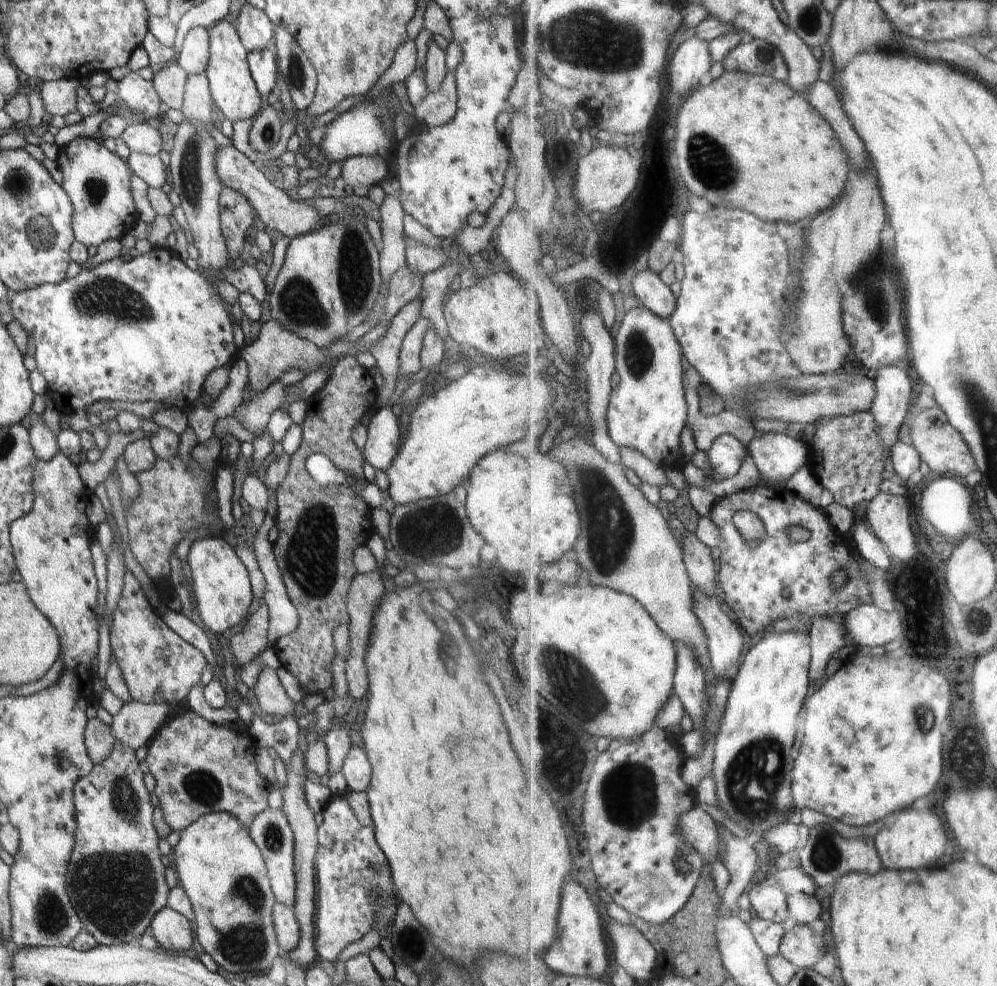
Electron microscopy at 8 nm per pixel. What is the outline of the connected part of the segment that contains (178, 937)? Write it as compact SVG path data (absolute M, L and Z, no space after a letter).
M166 906L154 915L150 928L160 948L175 953L190 953L194 929L186 916Z

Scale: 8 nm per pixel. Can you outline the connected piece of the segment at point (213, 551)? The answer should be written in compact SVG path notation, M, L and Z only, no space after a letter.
M206 536L196 539L190 546L186 562L190 567L193 586L190 587L196 598L202 622L216 636L224 638L224 634L241 622L250 618L249 609L252 605L252 587L248 571L235 549L228 545L222 536Z

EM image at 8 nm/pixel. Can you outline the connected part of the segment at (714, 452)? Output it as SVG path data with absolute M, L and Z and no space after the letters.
M723 434L715 439L707 454L717 480L733 479L742 470L749 451L734 434Z

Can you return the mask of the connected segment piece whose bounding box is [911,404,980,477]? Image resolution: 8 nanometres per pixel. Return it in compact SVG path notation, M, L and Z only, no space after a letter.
M938 404L935 407L924 409L918 416L916 424L911 427L911 438L913 445L920 451L923 461L929 465L931 470L938 472L941 476L957 474L965 477L980 469L967 439L948 422L946 412Z

